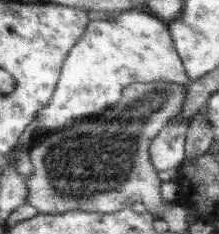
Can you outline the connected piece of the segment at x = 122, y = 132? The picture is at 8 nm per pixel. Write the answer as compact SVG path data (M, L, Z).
M157 80L149 83L133 83L128 85L126 89L121 93L121 101L113 107L113 109L107 109L99 115L95 115L95 119L91 119L89 125L73 125L73 127L65 127L61 131L55 131L51 137L47 137L43 143L36 142L35 145L31 146L29 150L30 161L33 165L33 174L30 179L26 179L27 187L27 203L37 208L39 214L60 214L71 210L87 210L88 212L97 213L115 213L120 209L131 208L133 203L143 203L146 207L147 212L165 213L171 209L173 202L167 202L163 200L163 196L160 193L160 186L162 182L159 179L159 172L155 170L155 165L151 163L149 146L151 145L152 139L167 125L167 122L177 116L177 113L181 113L181 107L183 107L183 101L185 101L185 91L187 91L187 84L166 82Z

